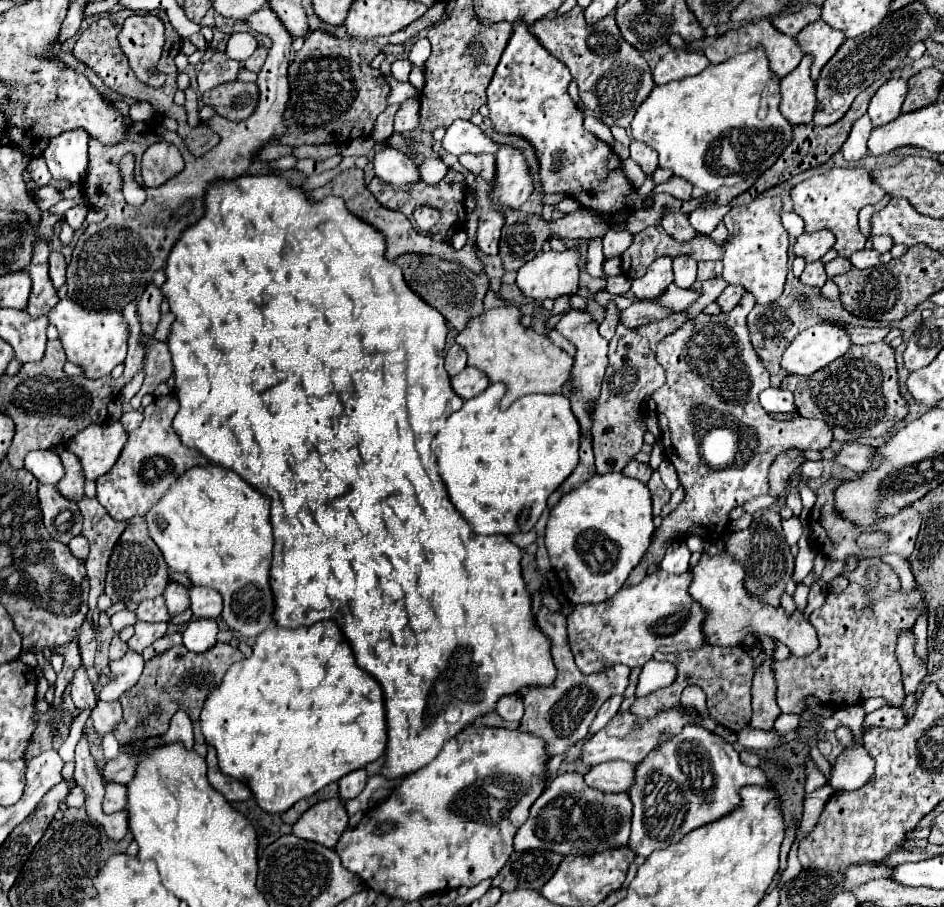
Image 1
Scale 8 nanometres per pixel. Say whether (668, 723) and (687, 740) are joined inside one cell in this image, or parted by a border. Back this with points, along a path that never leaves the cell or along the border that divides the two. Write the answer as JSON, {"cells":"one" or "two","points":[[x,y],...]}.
{"cells":"two","points":[[637,765],[645,761],[646,757],[654,749],[661,746],[661,738],[672,738],[679,735],[684,727],[696,724],[708,731],[714,732]]}

